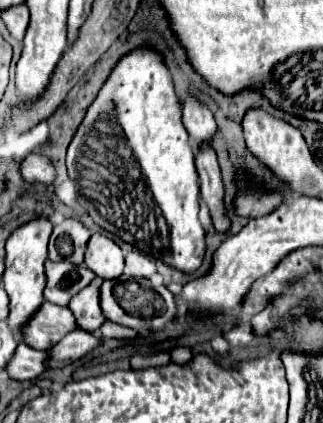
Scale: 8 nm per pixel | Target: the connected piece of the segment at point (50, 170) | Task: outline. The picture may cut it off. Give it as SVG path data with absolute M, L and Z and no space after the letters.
M28 154L24 158L24 162L20 164L20 174L26 182L40 182L42 186L52 186L56 180L56 170L50 162L50 158L42 156L42 154Z

